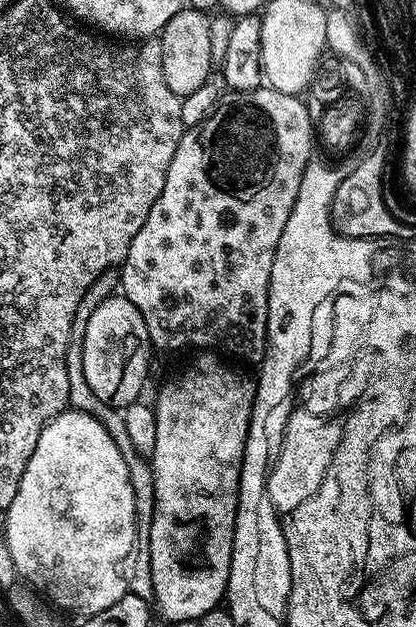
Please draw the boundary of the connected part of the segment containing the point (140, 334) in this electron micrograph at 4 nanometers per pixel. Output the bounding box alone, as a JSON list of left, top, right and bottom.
[82,296,148,408]

